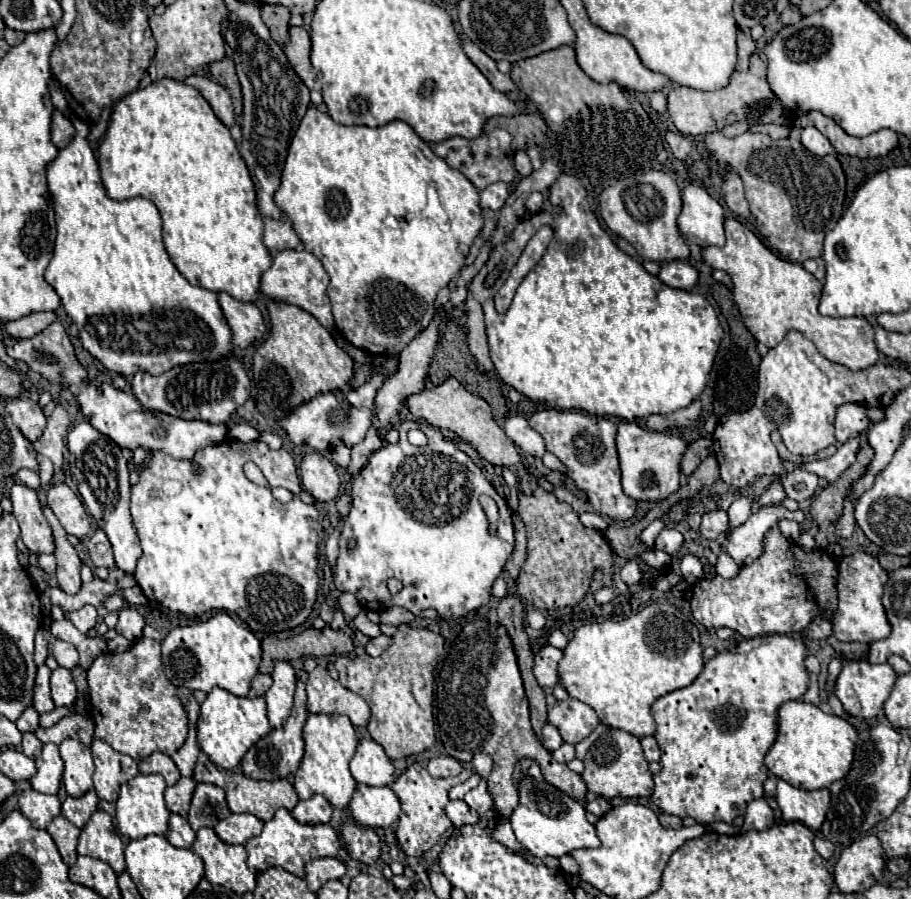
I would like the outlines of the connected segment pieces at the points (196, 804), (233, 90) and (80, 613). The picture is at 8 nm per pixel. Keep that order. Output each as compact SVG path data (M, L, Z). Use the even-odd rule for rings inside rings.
M197 784L187 814L187 822L191 824L193 830L199 830L203 826L213 828L219 820L227 818L229 814L231 810L227 808L223 788L215 784Z
M225 56L223 60L213 62L209 66L209 72L211 72L211 76L217 76L217 82L221 86L225 86L229 90L231 100L233 100L233 106L235 106L235 114L239 116L241 114L241 86L239 86L237 74L235 74L233 60L229 56Z
M83 606L81 610L75 610L67 616L81 632L89 632L97 624L97 610L93 606Z

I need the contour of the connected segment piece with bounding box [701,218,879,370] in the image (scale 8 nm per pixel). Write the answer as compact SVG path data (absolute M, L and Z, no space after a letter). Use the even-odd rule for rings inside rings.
M735 218L725 220L727 244L701 248L703 262L711 268L725 270L733 282L733 298L741 312L743 324L757 342L773 348L787 330L799 330L817 350L831 362L843 364L849 370L863 370L877 362L879 354L873 342L875 328L867 318L825 318L819 314L821 284L801 264L775 256L749 228ZM817 292L817 298L815 298Z

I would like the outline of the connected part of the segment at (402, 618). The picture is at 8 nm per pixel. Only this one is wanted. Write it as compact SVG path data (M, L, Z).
M387 608L381 612L381 622L383 624L393 624L393 626L399 626L399 624L409 624L415 620L415 614L411 614L409 610L405 608Z

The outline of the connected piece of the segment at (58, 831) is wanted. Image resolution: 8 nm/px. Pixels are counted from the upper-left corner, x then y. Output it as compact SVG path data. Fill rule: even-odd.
M57 816L53 822L47 826L47 832L51 834L53 842L59 848L59 854L67 866L73 866L77 860L77 838L79 838L79 828L73 826L67 818Z

